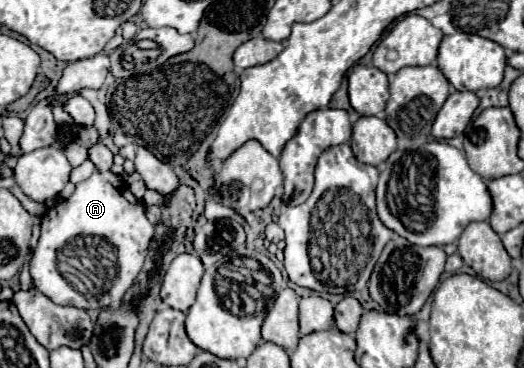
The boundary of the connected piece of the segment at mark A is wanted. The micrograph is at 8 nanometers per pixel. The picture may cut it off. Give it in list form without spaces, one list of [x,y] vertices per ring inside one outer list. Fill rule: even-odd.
[[[95,171],[89,179],[75,185],[75,191],[69,199],[63,199],[45,211],[41,219],[41,237],[31,261],[33,287],[57,305],[101,309],[119,303],[143,267],[151,237],[153,237],[153,223],[145,215],[143,201],[137,199],[129,191],[127,183],[113,171],[105,173]],[[85,235],[91,237],[83,239],[83,245],[89,253],[87,257],[95,265],[93,273],[107,273],[107,281],[103,283],[101,291],[99,293],[91,291],[91,295],[89,293],[83,295],[79,289],[73,287],[71,281],[63,277],[57,259],[57,253],[63,249],[67,249],[69,259],[77,259],[81,247],[71,247],[71,245],[77,241],[77,237]]]

